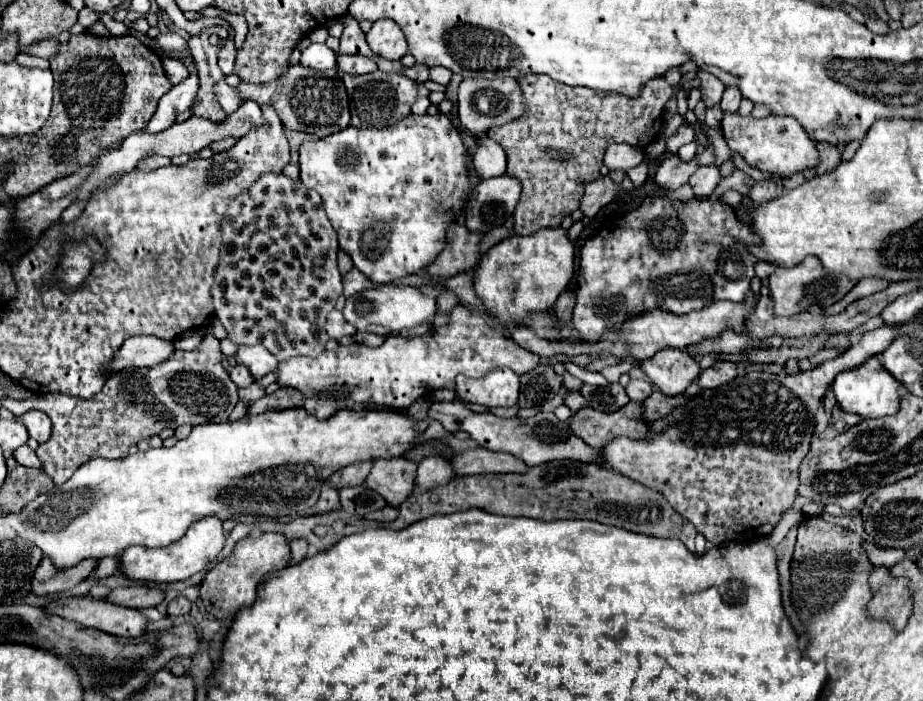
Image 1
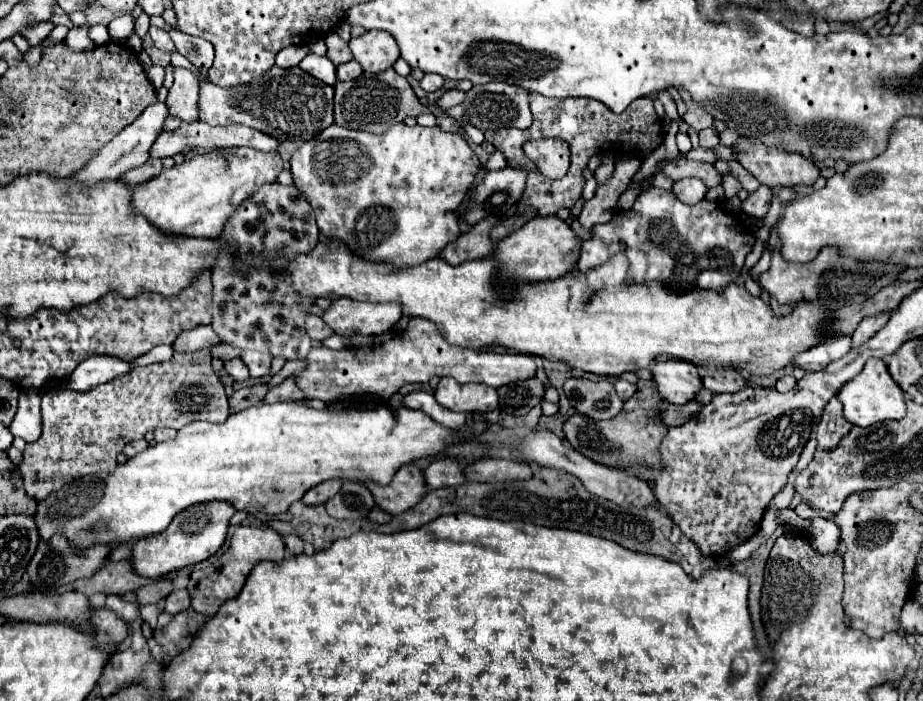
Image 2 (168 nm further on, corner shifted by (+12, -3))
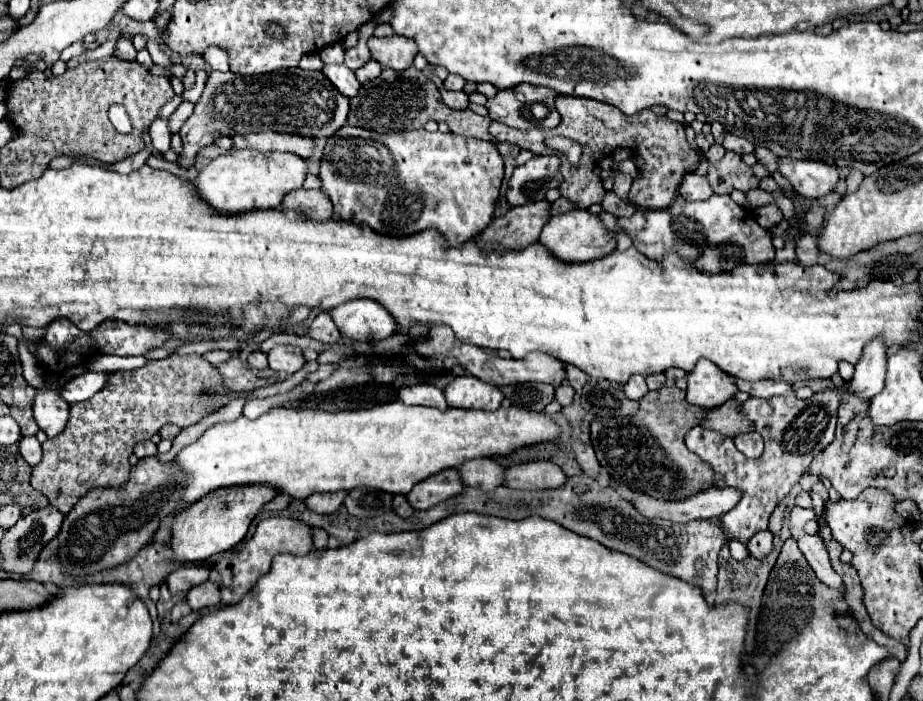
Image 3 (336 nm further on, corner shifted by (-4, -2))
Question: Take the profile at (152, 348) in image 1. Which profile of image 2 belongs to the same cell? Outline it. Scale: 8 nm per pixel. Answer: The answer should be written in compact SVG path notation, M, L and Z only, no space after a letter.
M90 357L88 361L82 361L62 385L78 393L88 393L96 385L108 383L128 371L128 361L116 361L116 357Z

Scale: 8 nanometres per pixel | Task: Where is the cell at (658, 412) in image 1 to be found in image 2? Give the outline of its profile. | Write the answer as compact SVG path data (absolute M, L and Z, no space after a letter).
M688 401L686 405L678 407L678 405L668 405L664 411L662 411L662 417L664 417L664 423L668 427L678 427L678 425L684 425L686 421L690 421L694 415L698 415L702 411L702 405L698 401Z

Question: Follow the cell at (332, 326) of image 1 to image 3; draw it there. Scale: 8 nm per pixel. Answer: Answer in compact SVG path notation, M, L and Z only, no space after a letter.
M320 312L320 314L312 320L312 324L310 324L310 328L308 328L308 336L314 338L314 340L320 340L320 342L324 342L324 344L332 344L332 342L338 342L338 340L342 338L340 330L336 328L336 324L334 324L334 320L330 318L328 312Z

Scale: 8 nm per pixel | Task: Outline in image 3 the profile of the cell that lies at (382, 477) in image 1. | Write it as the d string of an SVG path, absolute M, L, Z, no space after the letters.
M454 468L442 470L422 482L418 482L408 494L408 502L414 510L428 510L440 502L444 502L450 496L456 496L464 490L460 476Z

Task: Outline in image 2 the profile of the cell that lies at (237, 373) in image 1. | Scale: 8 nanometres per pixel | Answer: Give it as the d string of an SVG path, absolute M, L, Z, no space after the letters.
M230 359L224 363L224 369L228 375L232 375L236 381L246 381L250 379L248 375L248 367L242 363L242 359Z

